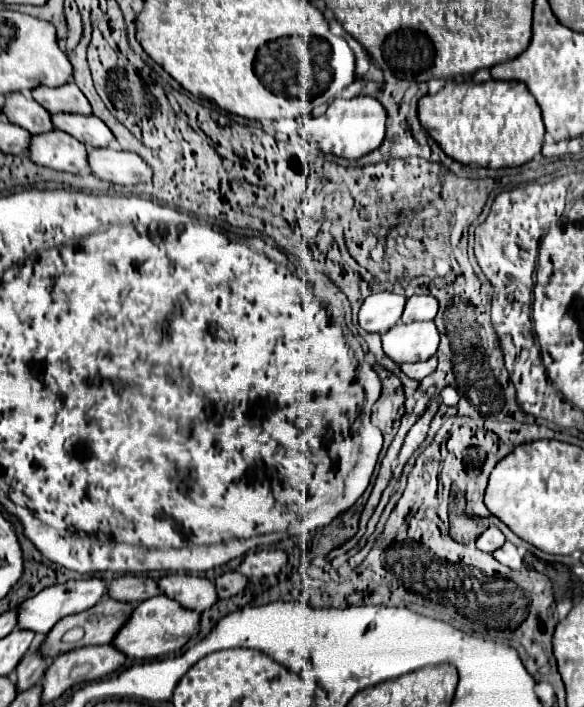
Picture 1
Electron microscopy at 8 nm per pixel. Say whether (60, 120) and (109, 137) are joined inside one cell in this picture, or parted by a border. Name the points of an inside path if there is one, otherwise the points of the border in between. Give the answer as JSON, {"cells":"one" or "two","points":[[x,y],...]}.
{"cells":"one","points":[[84,130]]}

